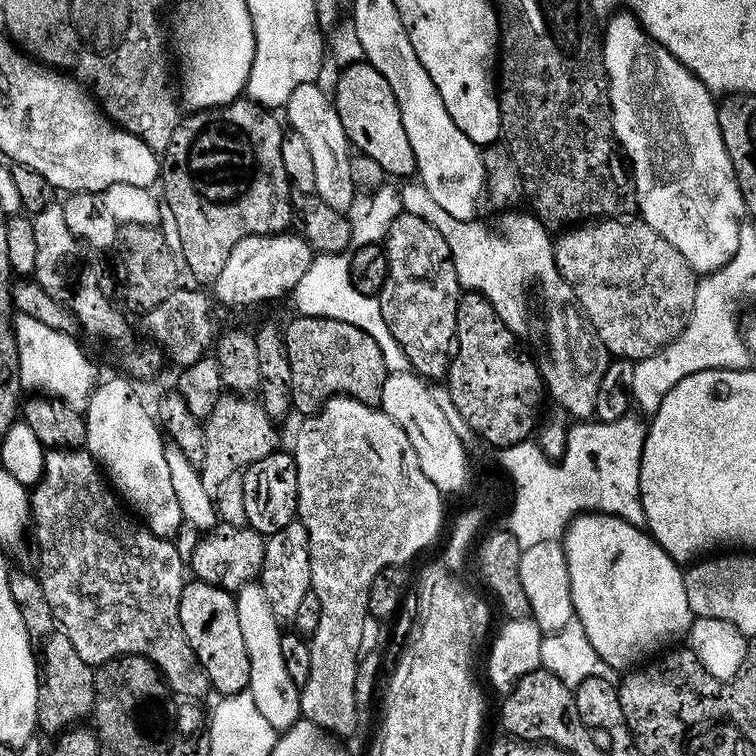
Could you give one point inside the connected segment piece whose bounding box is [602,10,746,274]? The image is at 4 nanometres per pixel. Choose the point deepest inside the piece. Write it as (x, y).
(665, 120)

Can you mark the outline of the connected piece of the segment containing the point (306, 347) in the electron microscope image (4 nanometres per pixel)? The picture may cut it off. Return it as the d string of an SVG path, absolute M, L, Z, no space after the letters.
M294 316L282 328L290 362L292 408L300 411L301 417L313 416L329 396L349 396L363 404L379 405L382 386L390 373L374 338L366 330L336 318Z

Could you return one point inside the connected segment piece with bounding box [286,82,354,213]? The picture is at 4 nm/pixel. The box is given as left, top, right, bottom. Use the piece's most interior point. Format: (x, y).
(313, 114)

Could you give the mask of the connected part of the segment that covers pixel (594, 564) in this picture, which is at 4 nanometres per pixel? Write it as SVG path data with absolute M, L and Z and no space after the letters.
M584 511L569 521L562 543L575 619L605 665L613 670L631 669L665 649L670 640L683 641L687 637L694 617L690 602L686 602L684 572L643 527L610 513Z

